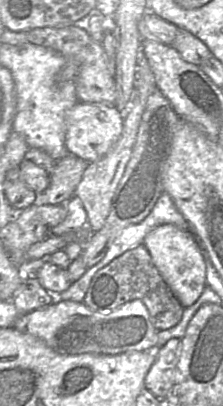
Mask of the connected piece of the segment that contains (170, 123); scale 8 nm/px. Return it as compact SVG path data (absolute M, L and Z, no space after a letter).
M157 88L149 97L139 125L131 158L126 166L111 203L109 215L103 227L83 243L80 255L87 269L104 257L121 232L130 225L142 222L152 211L164 193L163 173L169 156L173 135L182 120L170 101Z

